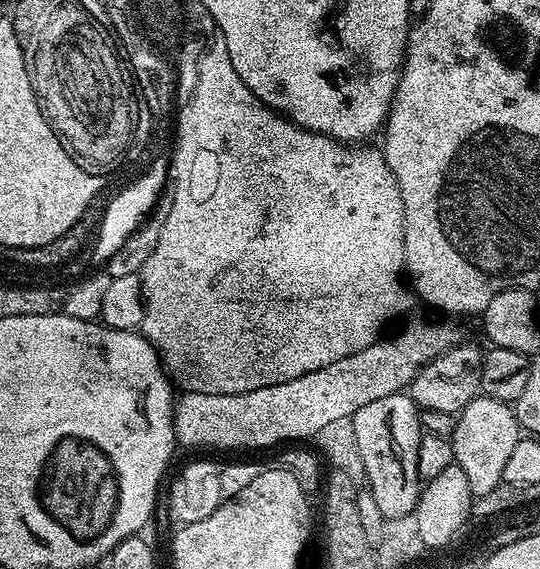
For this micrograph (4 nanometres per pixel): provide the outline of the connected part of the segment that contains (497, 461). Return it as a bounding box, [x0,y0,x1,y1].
[452,395,522,497]

